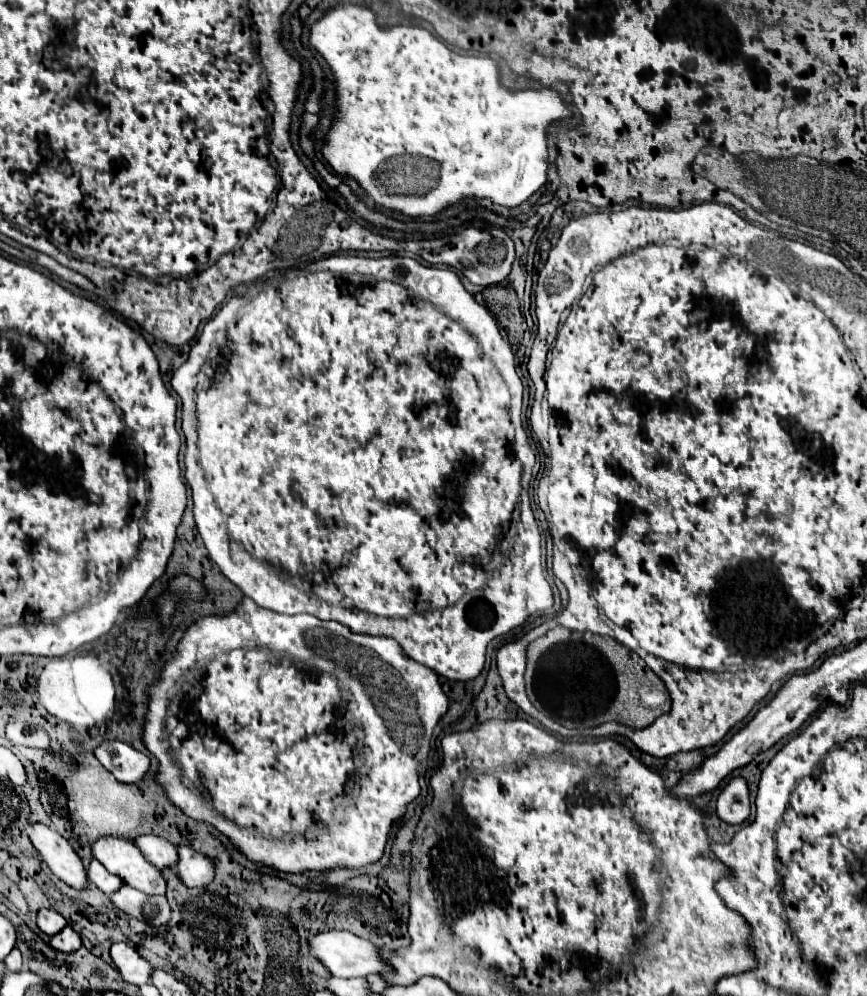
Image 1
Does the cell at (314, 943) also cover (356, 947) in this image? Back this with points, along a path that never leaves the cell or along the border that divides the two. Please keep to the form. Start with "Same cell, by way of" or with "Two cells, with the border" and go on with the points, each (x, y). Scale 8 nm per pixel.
Same cell, by way of (335, 946)

